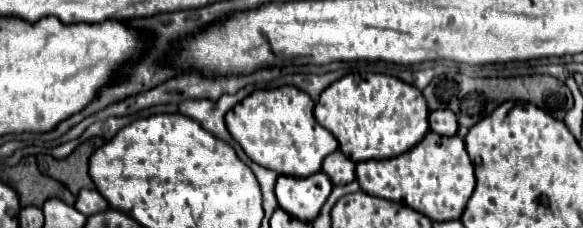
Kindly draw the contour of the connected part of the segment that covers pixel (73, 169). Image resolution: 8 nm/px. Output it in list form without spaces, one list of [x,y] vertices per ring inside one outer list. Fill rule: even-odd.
[[[82,142],[64,160],[54,160],[52,156],[42,154],[40,168],[42,168],[42,172],[46,168],[48,176],[52,176],[54,180],[60,180],[76,196],[82,188],[94,190],[94,182],[88,176],[88,158],[92,152],[94,152],[94,146],[90,142]],[[44,162],[46,162],[46,166],[44,166]]]

